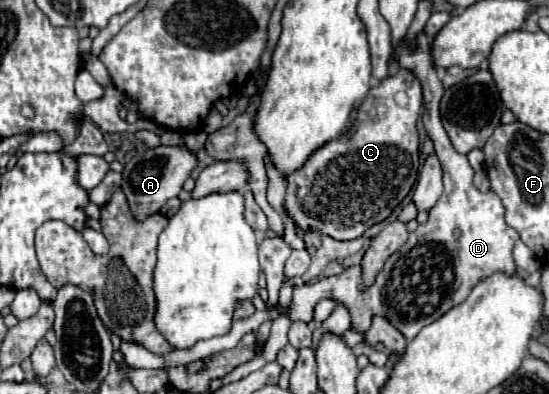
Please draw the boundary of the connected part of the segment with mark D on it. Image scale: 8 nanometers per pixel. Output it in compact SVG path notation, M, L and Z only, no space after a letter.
M424 34L418 36L418 48L414 52L408 52L406 44L402 44L396 64L398 64L398 70L404 70L404 68L410 70L422 84L422 96L424 96L422 120L424 120L428 136L434 142L436 156L444 170L444 192L442 192L440 200L436 202L436 206L430 210L428 222L420 224L412 232L410 240L384 262L374 284L366 286L366 288L360 286L364 274L362 274L362 266L356 264L356 266L344 268L342 274L328 276L318 282L306 282L302 286L294 286L294 296L292 296L290 306L286 306L286 308L282 308L280 304L266 306L264 310L252 314L250 318L236 320L228 334L200 340L200 342L196 342L196 346L192 346L188 350L176 350L176 352L170 352L168 356L156 356L134 342L122 342L120 352L128 366L132 366L132 368L178 366L178 364L194 362L196 358L206 358L210 354L230 350L238 344L238 340L246 332L256 332L260 324L264 324L266 320L276 320L282 314L286 314L292 322L302 320L306 324L312 324L314 306L322 298L332 298L336 304L344 306L350 312L352 330L356 330L356 332L368 330L374 316L384 316L392 322L392 326L396 326L396 330L400 330L404 334L406 340L412 340L424 328L424 324L436 322L450 308L464 302L466 296L470 294L470 290L480 280L488 278L494 272L514 274L516 266L512 260L512 246L514 246L518 234L514 228L510 228L504 222L504 206L502 206L500 198L492 190L480 192L474 186L474 170L468 164L468 158L464 154L456 152L450 144L450 138L440 122L440 112L438 112L444 88L432 66L430 42L426 40L426 36Z

